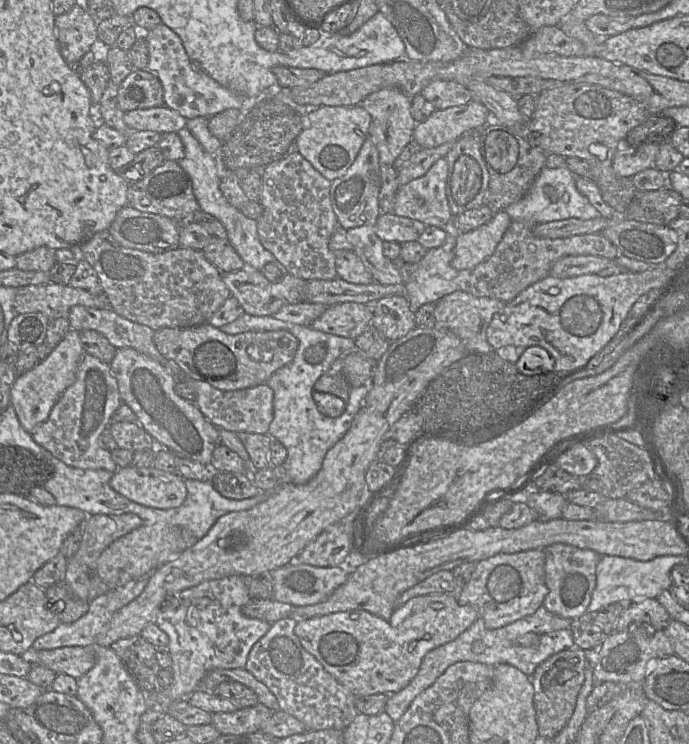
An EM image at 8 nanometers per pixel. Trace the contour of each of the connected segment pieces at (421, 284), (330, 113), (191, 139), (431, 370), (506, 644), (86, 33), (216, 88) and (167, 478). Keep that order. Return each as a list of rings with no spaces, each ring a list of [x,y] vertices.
[[[452,216],[443,229],[447,233],[446,241],[443,245],[429,249],[418,263],[405,263],[405,266],[400,270],[405,286],[405,295],[409,300],[409,307],[413,313],[416,313],[421,306],[430,303],[435,304],[442,297],[459,290],[456,283],[458,270],[452,266],[453,250],[459,234],[455,226],[455,216]]]
[[[360,104],[355,106],[320,106],[305,115],[305,128],[291,144],[287,154],[298,151],[326,179],[333,181],[343,176],[355,161],[369,137],[370,113]]]
[[[187,127],[182,128],[177,133],[184,145],[184,157],[177,162],[190,177],[193,192],[200,209],[213,215],[224,225],[227,231],[228,241],[243,259],[246,267],[261,270],[265,264],[275,263],[279,265],[283,274],[287,274],[284,265],[261,243],[257,230],[257,222],[254,219],[246,217],[239,209],[233,207],[224,197],[223,192],[220,189],[220,180],[233,172],[233,170],[226,168],[223,164],[222,147],[221,153],[214,157],[203,148]]]
[[[415,327],[404,337],[390,342],[387,351],[374,363],[370,390],[354,416],[350,428],[328,450],[319,472],[305,484],[279,484],[262,502],[249,510],[229,512],[221,516],[203,538],[146,575],[148,583],[142,593],[113,614],[102,628],[102,632],[96,636],[95,645],[109,647],[117,640],[140,635],[146,625],[155,623],[160,607],[168,595],[178,594],[207,580],[231,575],[267,576],[271,571],[294,562],[297,555],[320,533],[357,511],[371,496],[372,493],[365,482],[365,473],[370,464],[379,459],[379,447],[384,434],[403,414],[414,409],[420,394],[431,379],[463,359],[467,353],[457,336],[446,330],[434,328]]]
[[[541,605],[532,615],[496,629],[486,628],[483,619],[479,617],[456,639],[429,651],[424,656],[419,671],[412,681],[401,691],[388,696],[385,712],[396,723],[409,708],[416,696],[430,687],[449,666],[460,661],[478,662],[494,667],[499,664],[510,664],[521,670],[528,677],[531,677],[537,666],[546,659],[542,659],[537,663],[531,661],[531,658],[527,656],[528,648],[520,646],[518,638],[530,632],[542,635],[556,630],[567,629],[570,628],[571,622],[572,620],[570,619],[551,613],[544,605]]]
[[[77,4],[69,12],[55,16],[55,30],[60,53],[69,66],[87,52],[103,47],[95,21]]]
[[[161,23],[148,31],[140,31],[149,50],[147,69],[160,80],[163,87],[164,106],[187,119],[211,117],[230,108],[241,109],[248,96],[238,94],[219,84],[204,72],[194,70],[180,37],[168,26]]]
[[[154,467],[119,468],[112,474],[110,486],[130,501],[156,509],[179,507],[187,496],[181,477]]]

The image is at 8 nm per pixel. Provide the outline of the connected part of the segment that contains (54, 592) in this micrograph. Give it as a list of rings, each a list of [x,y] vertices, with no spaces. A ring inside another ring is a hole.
[[[65,581],[52,584],[45,590],[47,609],[55,614],[61,623],[73,623],[89,608],[89,603],[79,599]]]

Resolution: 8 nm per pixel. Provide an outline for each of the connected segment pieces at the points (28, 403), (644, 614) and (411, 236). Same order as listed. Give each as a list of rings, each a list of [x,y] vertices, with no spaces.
[[[70,330],[45,360],[16,377],[10,392],[10,404],[24,430],[31,434],[36,426],[48,418],[61,395],[74,383],[78,365],[84,354],[79,332]]]
[[[641,599],[627,606],[618,618],[613,632],[628,631],[628,627],[634,622],[646,622],[656,630],[665,630],[670,620],[668,611],[657,599]]]
[[[381,213],[375,222],[376,233],[383,241],[399,244],[417,241],[425,229],[424,223],[394,213]]]

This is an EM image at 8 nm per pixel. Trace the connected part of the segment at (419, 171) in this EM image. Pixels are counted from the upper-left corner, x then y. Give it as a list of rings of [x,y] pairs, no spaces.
[[[449,142],[437,148],[421,148],[398,170],[400,186],[426,174],[435,162],[440,158],[446,158],[453,145],[454,142]]]

